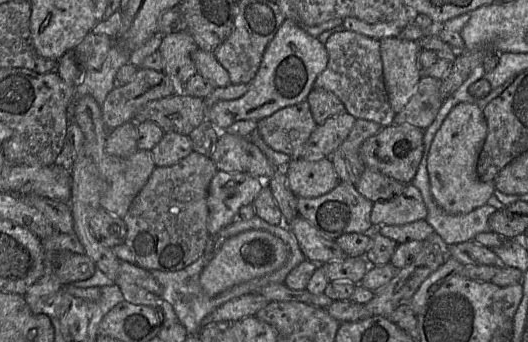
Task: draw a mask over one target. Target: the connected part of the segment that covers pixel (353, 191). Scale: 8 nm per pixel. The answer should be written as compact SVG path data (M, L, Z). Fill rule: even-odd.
M340 181L330 192L315 198L297 198L298 215L307 220L324 237L336 240L347 233L371 233L373 202L362 196L356 185Z

